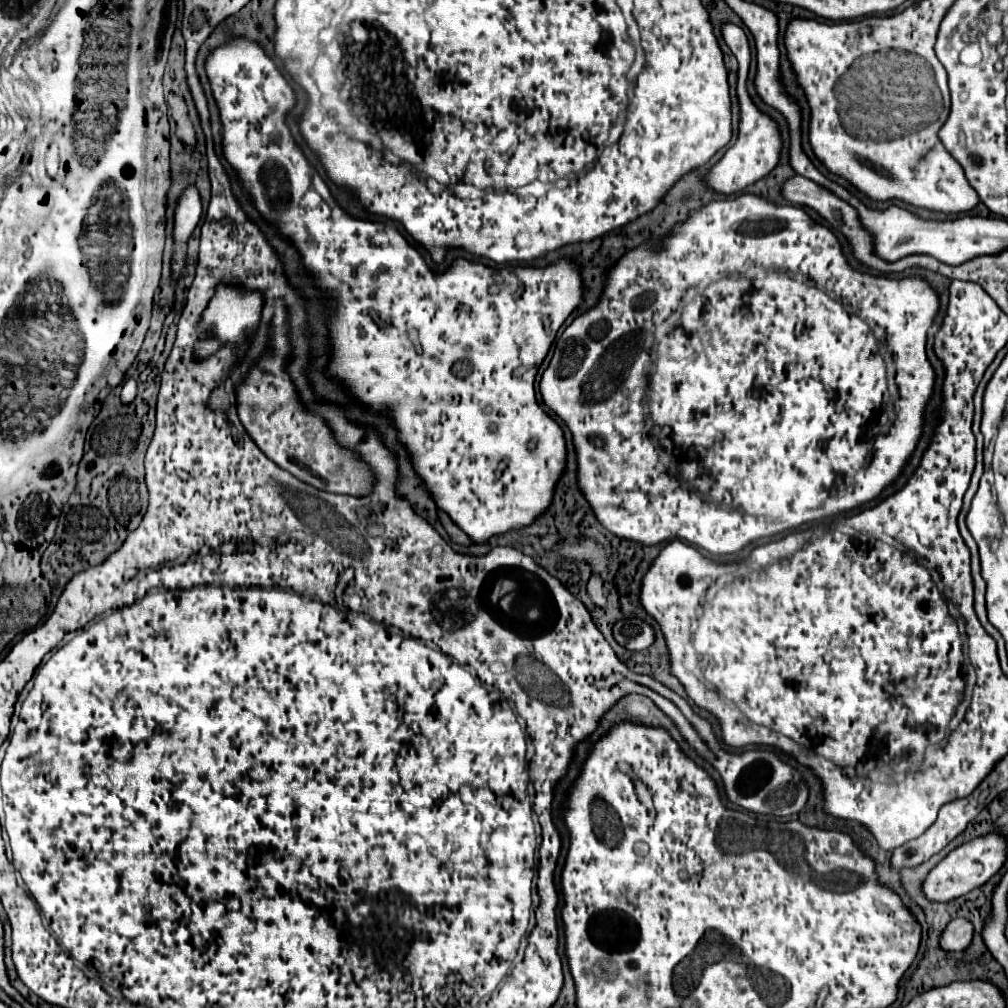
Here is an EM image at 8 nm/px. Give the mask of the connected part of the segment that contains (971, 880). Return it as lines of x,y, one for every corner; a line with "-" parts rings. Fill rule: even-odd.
985,835
985,837
977,837
969,843
963,843
961,847
953,849
939,865
935,865
927,879
921,885
921,891
925,895
925,899
935,901
935,903
945,903
945,901
953,901
965,893
969,893
975,887
981,887
983,883
987,883
1005,863
1005,855
1007,855
1007,841
1001,835

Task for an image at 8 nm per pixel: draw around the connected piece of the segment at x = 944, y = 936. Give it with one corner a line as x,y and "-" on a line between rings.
953,919
947,923
939,937
943,951
963,951
969,947
973,937
973,925
967,919

